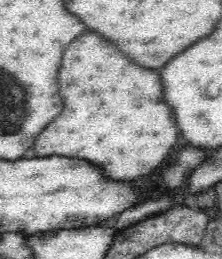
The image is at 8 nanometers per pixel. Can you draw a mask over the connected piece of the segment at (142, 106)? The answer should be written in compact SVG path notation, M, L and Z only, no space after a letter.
M93 31L79 35L63 53L59 87L63 95L63 113L37 137L37 143L33 145L37 158L49 155L81 157L101 165L111 179L131 181L149 171L159 171L159 163L171 155L171 147L177 143L177 127L171 107L163 103L161 75L133 65L111 41L101 39Z

